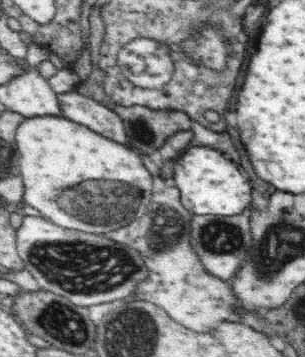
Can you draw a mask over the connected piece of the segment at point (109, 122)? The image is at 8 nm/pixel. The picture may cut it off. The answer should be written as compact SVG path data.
M76 90L59 94L59 100L63 117L91 128L91 130L103 134L105 138L109 138L127 149L133 149L141 157L145 169L149 169L154 177L159 175L161 168L157 167L145 152L138 152L136 148L132 148L128 144L124 122L115 111L77 93Z

